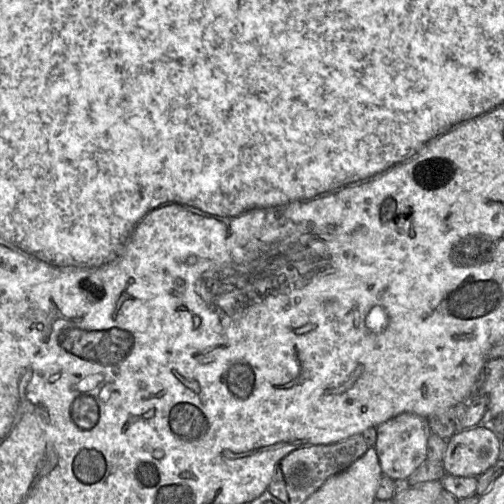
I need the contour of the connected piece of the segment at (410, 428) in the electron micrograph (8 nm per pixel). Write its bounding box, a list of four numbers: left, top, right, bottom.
[375,412,431,480]

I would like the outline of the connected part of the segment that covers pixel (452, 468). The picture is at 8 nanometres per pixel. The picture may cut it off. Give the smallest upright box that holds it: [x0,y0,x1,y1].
[442,425,500,477]

